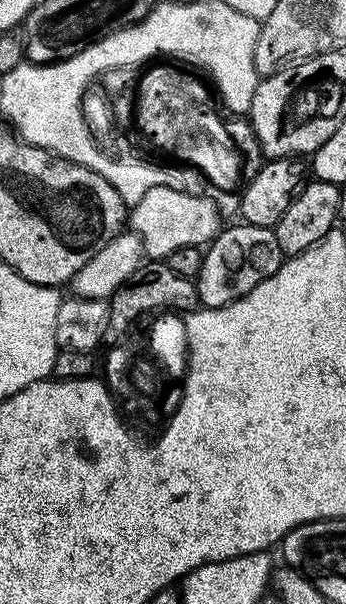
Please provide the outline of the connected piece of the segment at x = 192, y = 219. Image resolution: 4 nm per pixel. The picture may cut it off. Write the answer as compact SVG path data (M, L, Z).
M174 185L148 189L139 203L129 208L129 230L138 236L147 260L165 260L176 249L202 247L218 236L220 224L213 201L202 195L189 195L188 192L177 189Z

